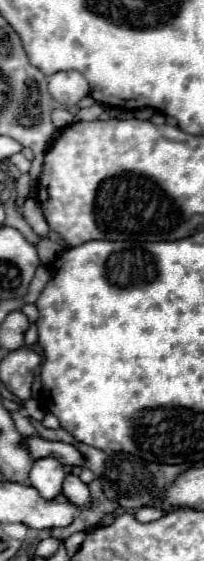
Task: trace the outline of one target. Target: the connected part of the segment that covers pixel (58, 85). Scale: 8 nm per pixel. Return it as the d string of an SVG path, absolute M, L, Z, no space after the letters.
M63 71L49 77L49 91L63 107L77 107L89 95L89 83L79 71Z

